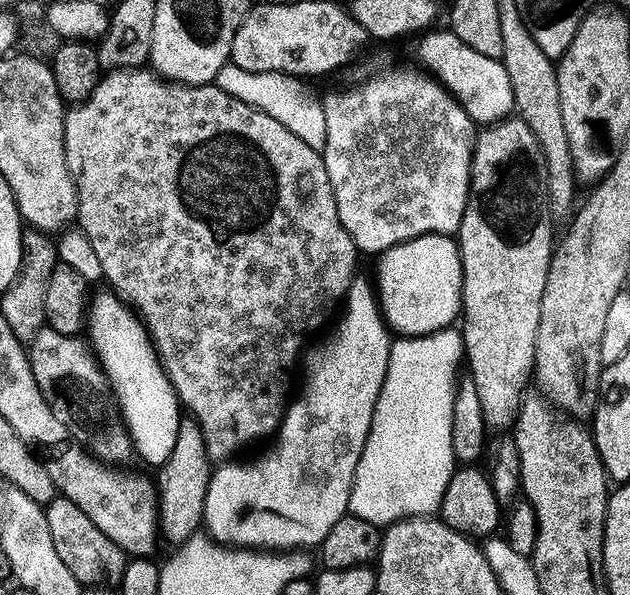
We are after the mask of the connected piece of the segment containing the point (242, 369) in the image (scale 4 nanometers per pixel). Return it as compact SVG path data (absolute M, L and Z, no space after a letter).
M143 67L111 70L101 78L86 101L67 110L65 161L74 186L81 188L90 185L90 229L85 234L100 259L104 281L110 284L107 286L117 293L121 301L133 307L137 316L142 318L174 394L184 406L185 412L198 422L198 430L204 435L211 462L225 462L241 454L238 452L245 445L261 437L269 438L277 434L288 404L286 384L290 377L286 372L294 364L299 364L306 336L316 332L333 315L334 308L343 304L350 289L350 281L356 276L354 264L360 258L360 251L355 247L352 235L348 235L344 223L340 223L336 195L332 191L321 152L308 147L300 135L292 135L292 131L288 131L280 119L272 119L272 115L228 95L228 91L216 83L180 85L159 77L149 67Z

